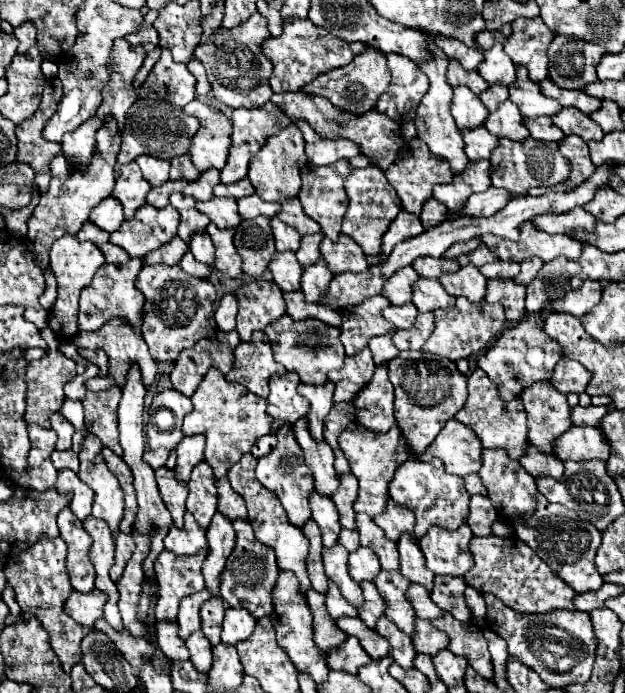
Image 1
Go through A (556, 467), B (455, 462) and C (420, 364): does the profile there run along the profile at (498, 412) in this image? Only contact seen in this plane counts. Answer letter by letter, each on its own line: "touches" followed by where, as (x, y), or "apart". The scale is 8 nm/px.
A: touches (525, 454)
B: touches (471, 429)
C: touches (466, 396)

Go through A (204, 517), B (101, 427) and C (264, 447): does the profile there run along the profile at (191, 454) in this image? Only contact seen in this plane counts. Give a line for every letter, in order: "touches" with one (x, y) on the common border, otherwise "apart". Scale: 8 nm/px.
A: touches (192, 469)
B: apart
C: apart

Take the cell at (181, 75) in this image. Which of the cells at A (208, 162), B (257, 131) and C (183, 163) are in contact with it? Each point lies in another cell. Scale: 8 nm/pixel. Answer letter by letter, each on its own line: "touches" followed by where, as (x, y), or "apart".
A: touches (189, 102)
B: apart
C: apart

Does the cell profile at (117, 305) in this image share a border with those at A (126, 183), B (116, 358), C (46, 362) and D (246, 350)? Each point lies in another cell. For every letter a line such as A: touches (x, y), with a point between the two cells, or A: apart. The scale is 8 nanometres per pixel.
A: apart
B: touches (110, 321)
C: apart
D: apart

